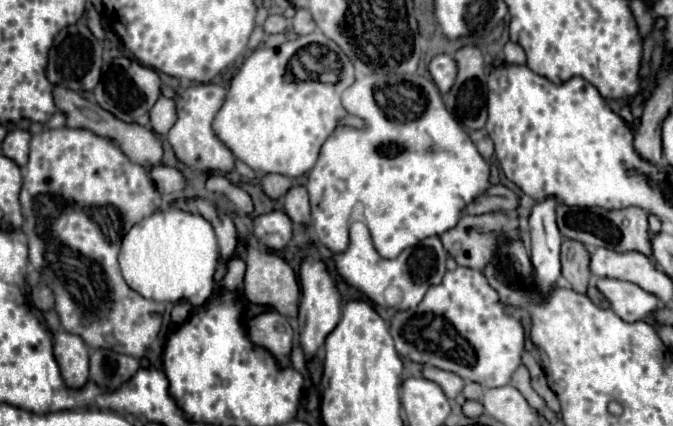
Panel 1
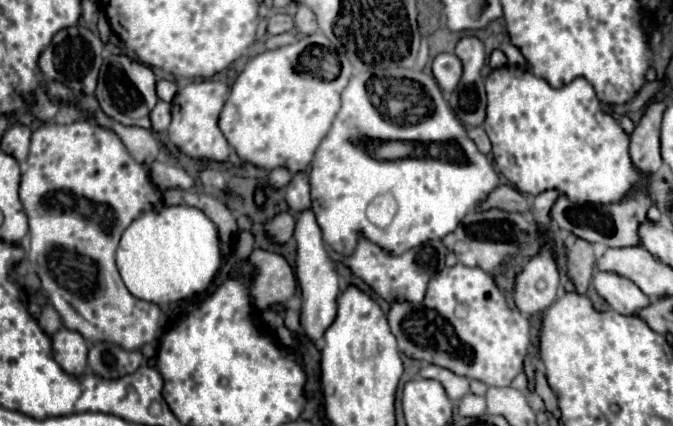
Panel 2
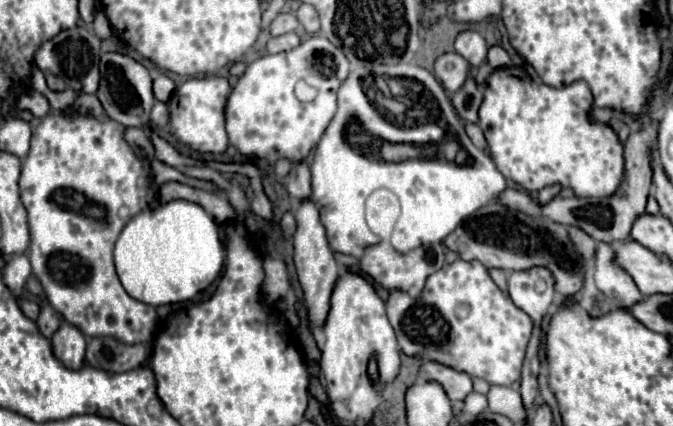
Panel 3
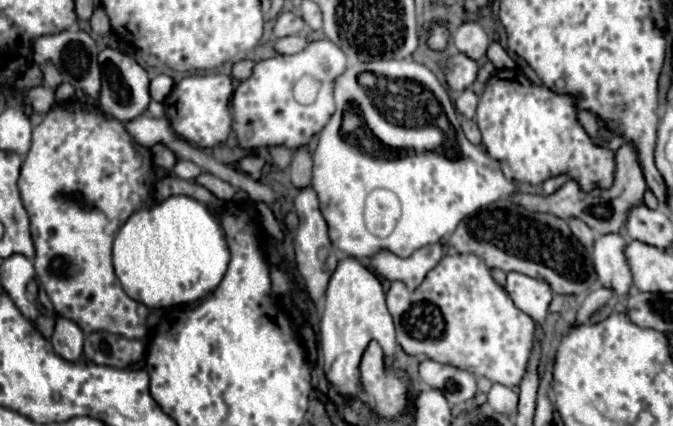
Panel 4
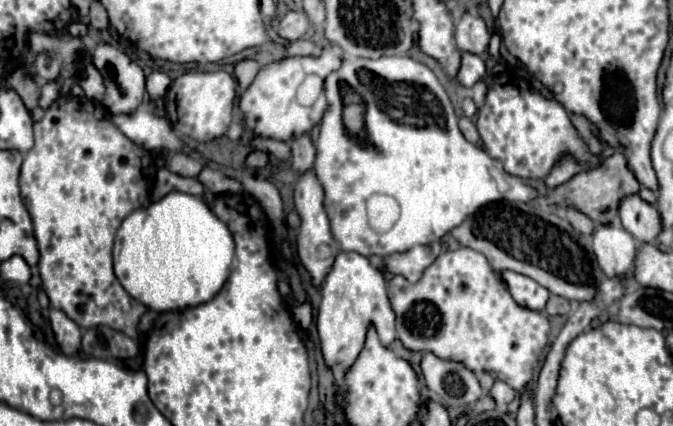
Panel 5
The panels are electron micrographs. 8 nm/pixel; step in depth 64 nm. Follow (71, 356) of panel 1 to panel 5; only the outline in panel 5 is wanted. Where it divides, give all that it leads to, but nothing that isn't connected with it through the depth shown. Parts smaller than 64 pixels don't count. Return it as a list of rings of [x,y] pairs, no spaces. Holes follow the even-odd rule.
[[[58,308],[48,310],[48,322],[54,330],[56,342],[62,348],[62,352],[64,354],[76,354],[76,350],[80,348],[80,338],[82,338],[82,332],[80,332],[78,324],[74,320],[70,320]]]

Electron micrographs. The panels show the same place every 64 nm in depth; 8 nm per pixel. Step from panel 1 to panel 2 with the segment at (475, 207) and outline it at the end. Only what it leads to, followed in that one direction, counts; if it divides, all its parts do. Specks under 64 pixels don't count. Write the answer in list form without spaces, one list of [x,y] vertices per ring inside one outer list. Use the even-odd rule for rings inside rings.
[[[512,186],[496,188],[488,196],[488,200],[484,200],[480,204],[480,208],[482,210],[486,210],[486,208],[500,208],[500,210],[506,210],[506,212],[522,212],[522,214],[530,212],[526,196],[522,192],[518,192],[516,188],[512,188]]]

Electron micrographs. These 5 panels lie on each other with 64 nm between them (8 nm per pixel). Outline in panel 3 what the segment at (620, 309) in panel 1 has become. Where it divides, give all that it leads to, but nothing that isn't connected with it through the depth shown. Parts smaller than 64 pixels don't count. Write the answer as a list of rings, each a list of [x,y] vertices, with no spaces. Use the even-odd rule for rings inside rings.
[[[598,242],[594,260],[596,260],[596,286],[598,290],[610,298],[616,308],[628,308],[634,302],[638,302],[642,298],[642,294],[638,292],[632,276],[628,276],[628,272],[624,272],[624,268],[620,268],[620,264],[616,264],[614,260],[616,250],[612,244],[604,244]]]

